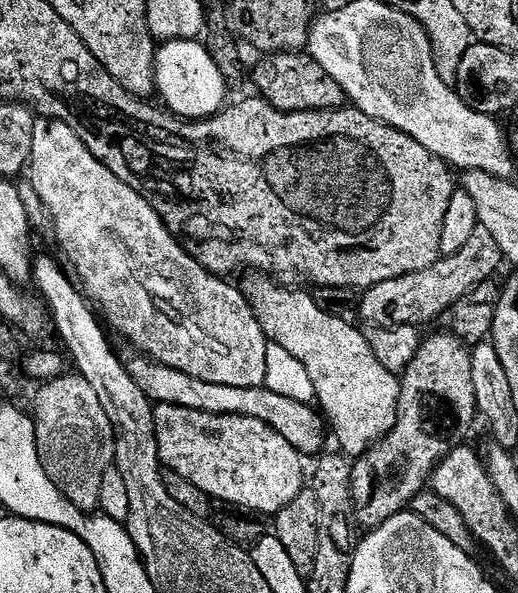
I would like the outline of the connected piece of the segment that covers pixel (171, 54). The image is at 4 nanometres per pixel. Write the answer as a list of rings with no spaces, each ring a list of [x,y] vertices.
[[[170,40],[159,45],[156,53],[156,92],[164,99],[162,104],[167,111],[188,122],[215,116],[226,104],[222,74],[212,61],[207,47],[200,40]]]

